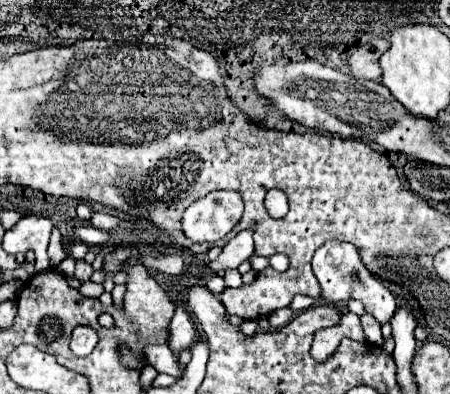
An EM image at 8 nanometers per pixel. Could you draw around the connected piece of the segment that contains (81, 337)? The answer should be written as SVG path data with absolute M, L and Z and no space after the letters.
M77 326L71 336L71 352L75 356L87 356L97 346L97 332L91 326Z

